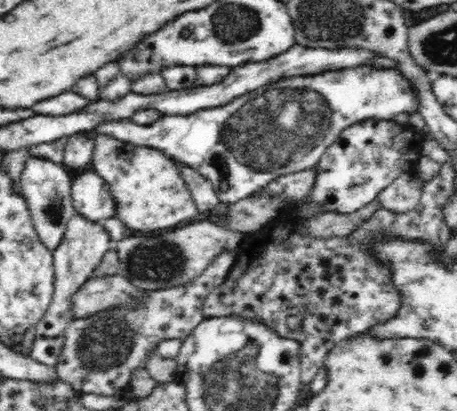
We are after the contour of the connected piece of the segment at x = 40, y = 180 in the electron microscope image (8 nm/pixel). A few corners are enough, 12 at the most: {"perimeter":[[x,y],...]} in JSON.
{"perimeter":[[31,156],[19,178],[40,241],[61,244],[77,214],[62,163]]}

